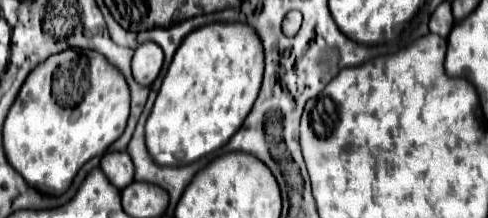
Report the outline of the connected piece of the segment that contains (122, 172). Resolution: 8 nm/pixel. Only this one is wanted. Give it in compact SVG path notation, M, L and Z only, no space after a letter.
M105 153L101 157L101 169L107 175L109 183L117 189L125 189L133 181L133 163L127 153Z

